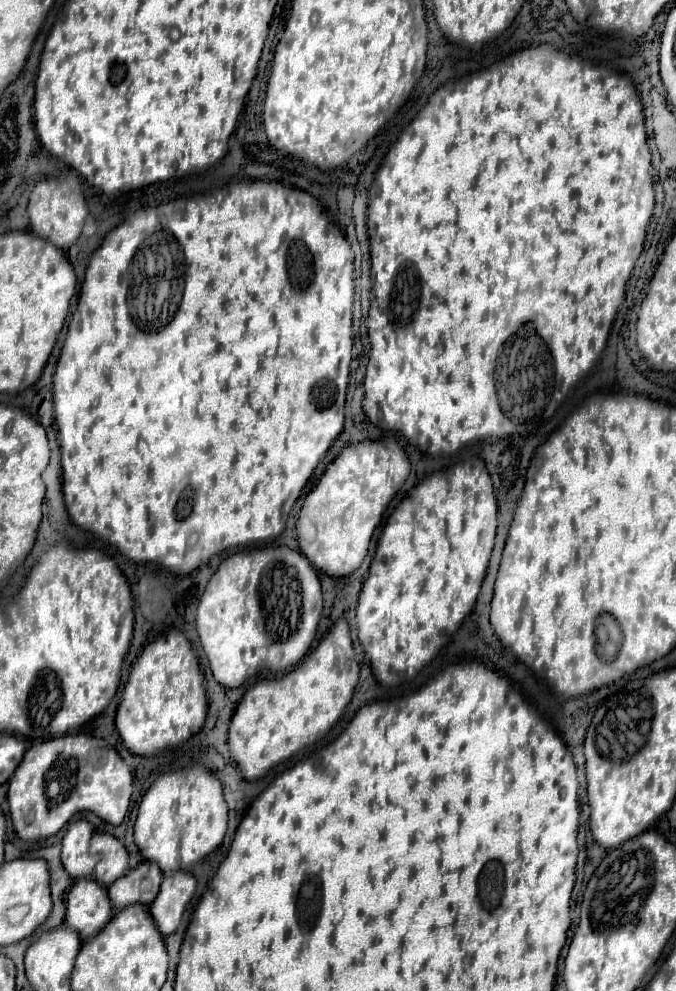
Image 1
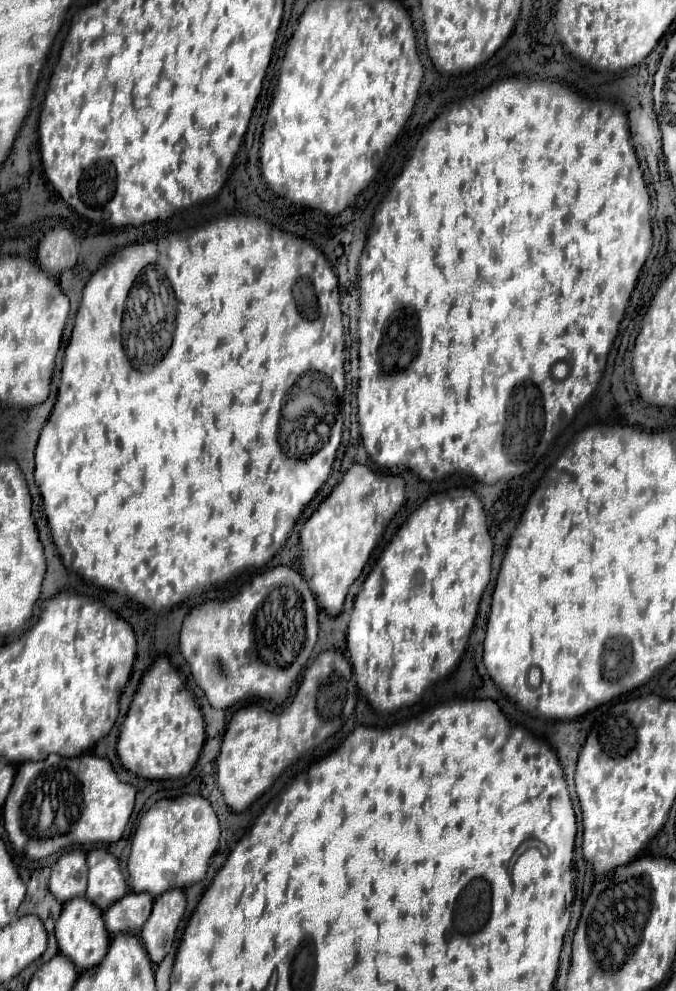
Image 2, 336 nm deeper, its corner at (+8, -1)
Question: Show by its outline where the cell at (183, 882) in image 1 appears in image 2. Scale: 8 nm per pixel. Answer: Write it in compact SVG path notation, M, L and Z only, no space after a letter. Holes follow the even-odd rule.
M181 889L167 891L155 899L153 913L141 931L145 951L153 965L157 965L171 951L183 911L185 911L185 895Z

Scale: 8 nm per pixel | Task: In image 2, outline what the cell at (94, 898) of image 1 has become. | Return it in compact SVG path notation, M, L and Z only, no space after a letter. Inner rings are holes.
M85 897L71 899L63 905L63 913L61 919L57 921L55 935L57 935L61 955L71 959L79 971L97 967L97 963L101 963L101 959L107 955L109 949L109 933L105 931L103 913L97 907L93 907L93 903L89 903Z

